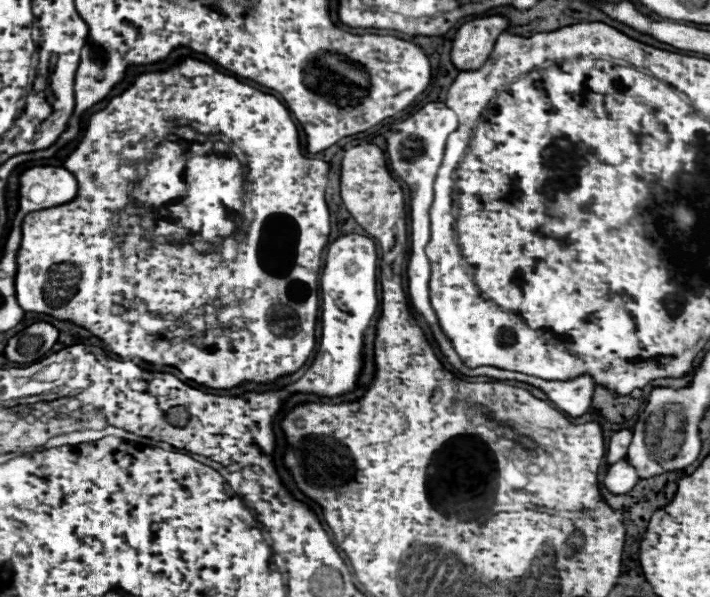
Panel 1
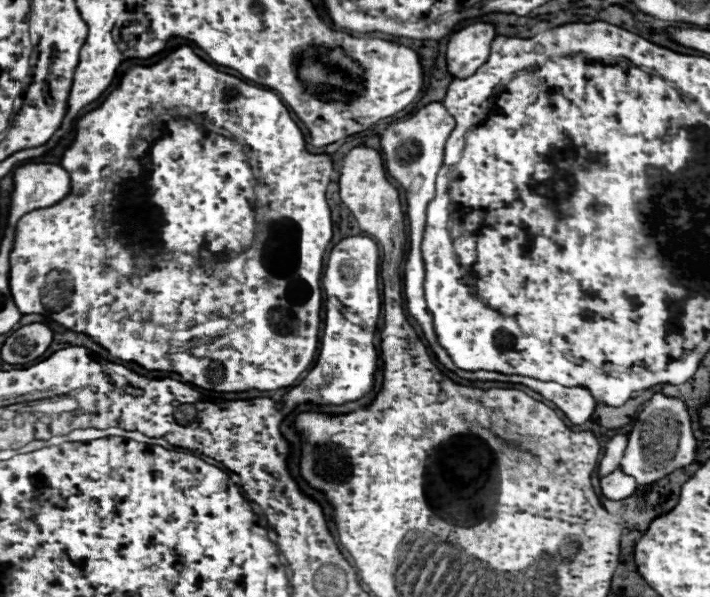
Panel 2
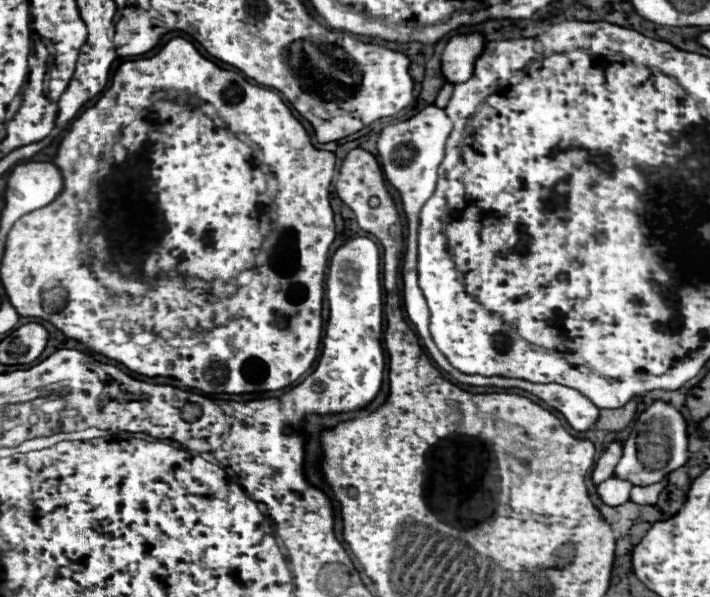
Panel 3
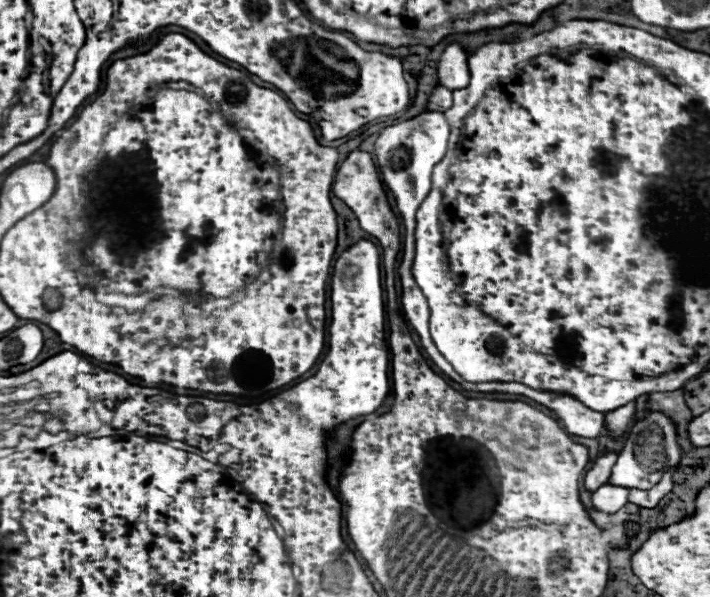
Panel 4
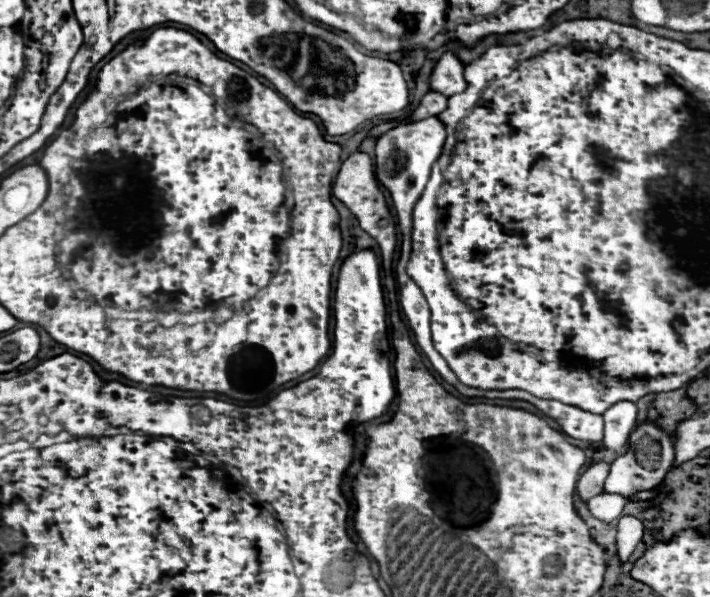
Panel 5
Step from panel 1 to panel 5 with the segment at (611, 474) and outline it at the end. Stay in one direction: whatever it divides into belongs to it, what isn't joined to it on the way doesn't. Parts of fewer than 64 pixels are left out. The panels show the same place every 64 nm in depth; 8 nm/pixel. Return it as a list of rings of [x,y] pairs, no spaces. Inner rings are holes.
[[[600,492],[598,496],[590,498],[588,508],[590,508],[590,512],[592,512],[596,518],[600,518],[600,520],[604,520],[604,522],[612,522],[614,518],[620,516],[624,504],[626,504],[626,498],[624,498],[624,496]]]

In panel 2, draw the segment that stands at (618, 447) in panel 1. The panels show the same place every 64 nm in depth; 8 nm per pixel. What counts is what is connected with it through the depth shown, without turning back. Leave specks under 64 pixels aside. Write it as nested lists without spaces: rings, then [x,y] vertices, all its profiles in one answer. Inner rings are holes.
[[[616,434],[608,444],[606,444],[606,452],[600,460],[600,468],[598,468],[598,474],[600,478],[606,476],[608,472],[612,472],[614,468],[618,468],[622,456],[624,456],[624,450],[626,450],[626,444],[628,444],[628,436],[626,434]]]

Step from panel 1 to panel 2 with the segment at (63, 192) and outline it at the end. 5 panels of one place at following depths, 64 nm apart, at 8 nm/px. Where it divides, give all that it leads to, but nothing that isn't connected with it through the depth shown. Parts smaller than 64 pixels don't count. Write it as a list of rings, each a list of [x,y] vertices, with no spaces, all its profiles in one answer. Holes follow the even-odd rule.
[[[26,164],[14,172],[14,192],[12,192],[12,208],[8,216],[8,224],[16,224],[24,214],[48,208],[58,204],[62,198],[70,194],[70,178],[68,172],[56,164]]]

